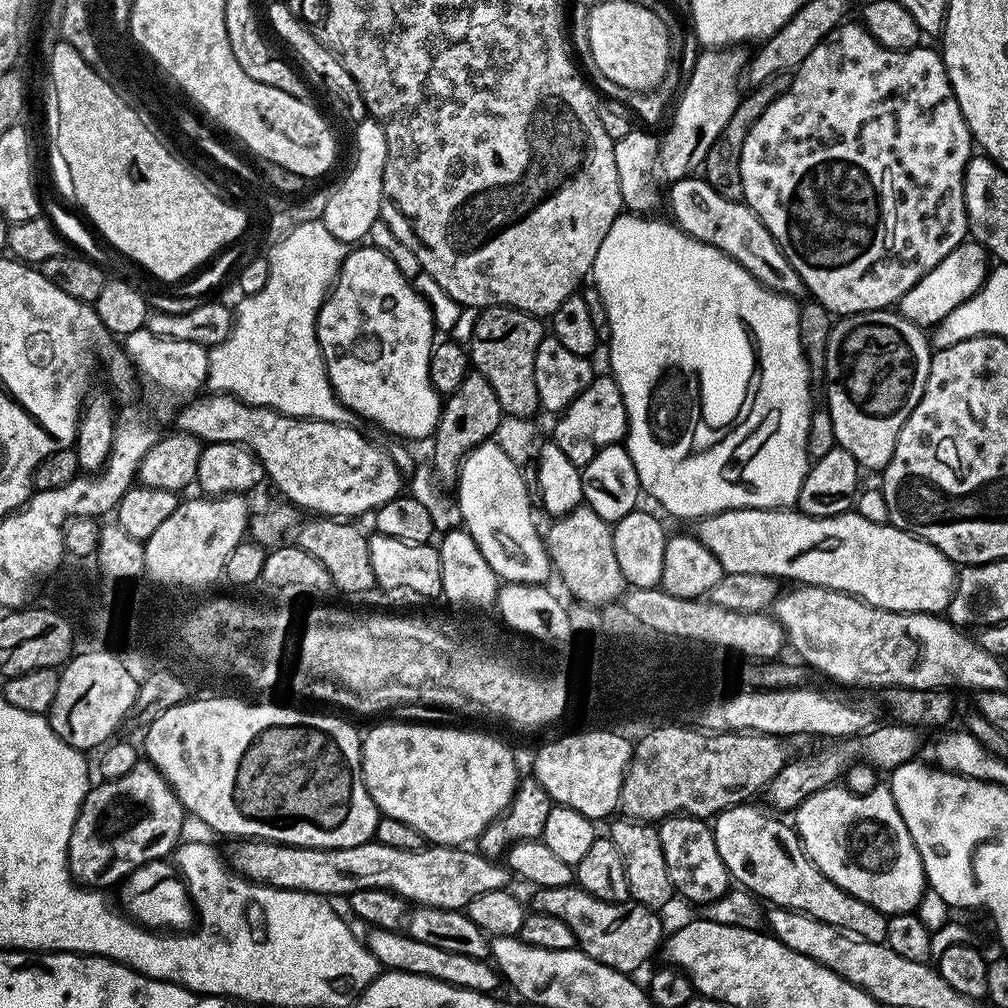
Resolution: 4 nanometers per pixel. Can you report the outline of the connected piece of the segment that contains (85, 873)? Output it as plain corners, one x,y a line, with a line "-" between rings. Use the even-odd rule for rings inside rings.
136,764
122,778
89,787
70,834
68,872
77,885
89,890
119,885
139,867
173,855
182,840
184,819
182,802
163,774
153,764

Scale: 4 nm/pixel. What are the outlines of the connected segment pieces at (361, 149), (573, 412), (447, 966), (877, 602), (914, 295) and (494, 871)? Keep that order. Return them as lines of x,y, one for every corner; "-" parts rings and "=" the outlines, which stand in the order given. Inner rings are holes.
365,118
359,121
355,128
356,161
353,162
348,177
337,188
331,189
332,197
330,202
326,202
326,210
322,217
326,230
330,230
334,238
349,246
363,241
374,222
381,219
383,167
387,162
386,134
382,130
380,121
=
605,374
593,378
590,386
586,386
586,390
582,390
582,394
578,394
578,398
574,398
574,402
559,413
557,420
560,421
551,439
561,448
562,454
566,454
566,458
570,458
570,462
580,469
588,465
590,458
594,458
600,448
621,443
628,434
628,415
615,376
=
369,927
367,931
366,946
376,955
381,969
418,974
455,988
465,988
481,994
495,993
495,988
502,984
500,973
488,960
470,958
467,954
454,954
450,950
441,950
438,946
429,946
426,942
418,942
416,938
400,930
=
735,508
716,515
701,517
694,535
716,558
725,573
756,573
788,578
804,586
836,589
864,600
876,608
891,612
943,613
956,587
955,564
933,544
910,535
891,524
866,521
855,510
838,516
808,516
795,509
=
965,239
963,244
959,244
934,270
930,270
906,294
900,299
898,311
905,316
911,324
919,324
921,328
928,330
942,322
954,306
962,306
966,298
970,298
984,284
984,279
988,277
990,271
989,253
984,251
982,245
975,240
=
236,838
229,844
232,845
226,851
227,863
232,871
246,879
271,888
312,892
325,898
347,898
358,890
390,890
422,908
464,910
478,894
508,888
510,884
510,872
503,863
487,860
468,846
438,844
422,850
394,850
394,846
369,842
349,848
303,848
251,838

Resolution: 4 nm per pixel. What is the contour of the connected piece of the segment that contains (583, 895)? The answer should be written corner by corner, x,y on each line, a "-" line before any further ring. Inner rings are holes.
575,883
536,888
533,893
531,907
542,914
550,914
553,918
562,918
562,922
566,922
574,934
576,947
594,958
594,962
602,962
602,966
636,974
655,952
657,955
661,951
666,931
664,932
664,924
660,921
661,913
657,909
637,904
631,898
622,902
602,902
602,898
594,898
594,894

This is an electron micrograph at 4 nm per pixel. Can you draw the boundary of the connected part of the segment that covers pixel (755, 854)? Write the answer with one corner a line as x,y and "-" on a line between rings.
752,802
734,804
731,808
726,808
719,813
711,825
716,849
718,854
722,854
722,862
728,868
729,877
741,889
747,889
761,901
767,902
766,900
769,900
767,902
769,905
789,908
795,912
804,912
807,916
813,916
842,932
847,932
849,936
857,940
883,944
886,938
888,916
879,912
874,906
854,898
849,892
839,888
833,880
826,878
826,874
822,874
822,870
818,870
815,862
805,854
800,837
796,835
795,827
791,823
783,824
780,821
783,819
779,815
767,816
762,809
755,808
754,805
755,803

